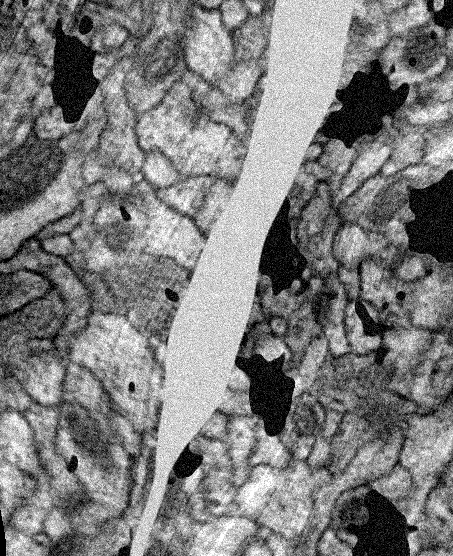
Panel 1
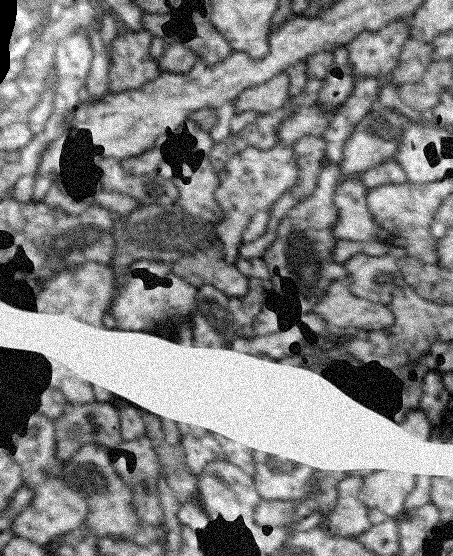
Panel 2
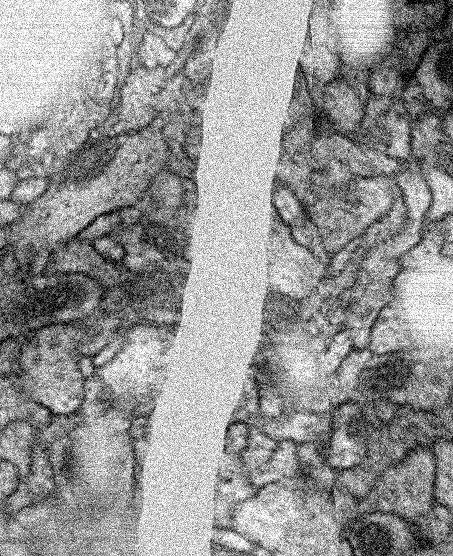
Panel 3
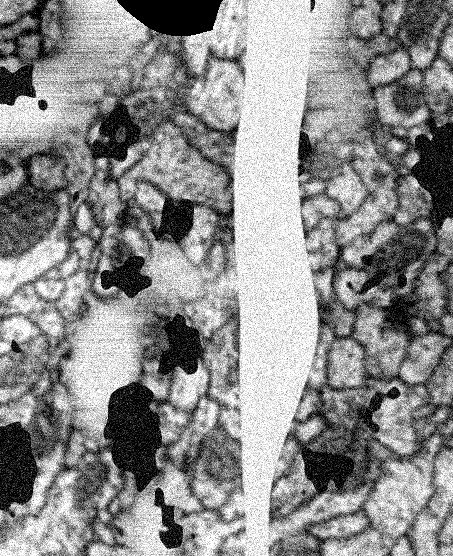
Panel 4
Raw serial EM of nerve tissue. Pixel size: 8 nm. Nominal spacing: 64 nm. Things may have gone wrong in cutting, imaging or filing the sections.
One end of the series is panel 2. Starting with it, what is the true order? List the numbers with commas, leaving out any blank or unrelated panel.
2, 3, 1, 4

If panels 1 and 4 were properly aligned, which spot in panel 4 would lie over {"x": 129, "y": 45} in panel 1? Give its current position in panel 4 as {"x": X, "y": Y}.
{"x": 108, "y": 100}

